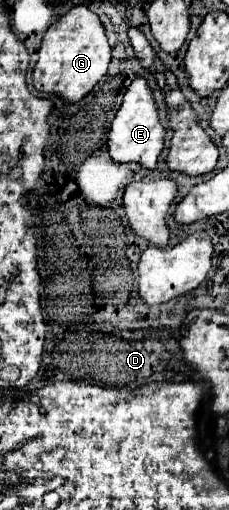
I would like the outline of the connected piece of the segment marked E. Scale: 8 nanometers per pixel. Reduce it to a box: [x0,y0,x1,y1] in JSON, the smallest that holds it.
[107,78,165,170]

